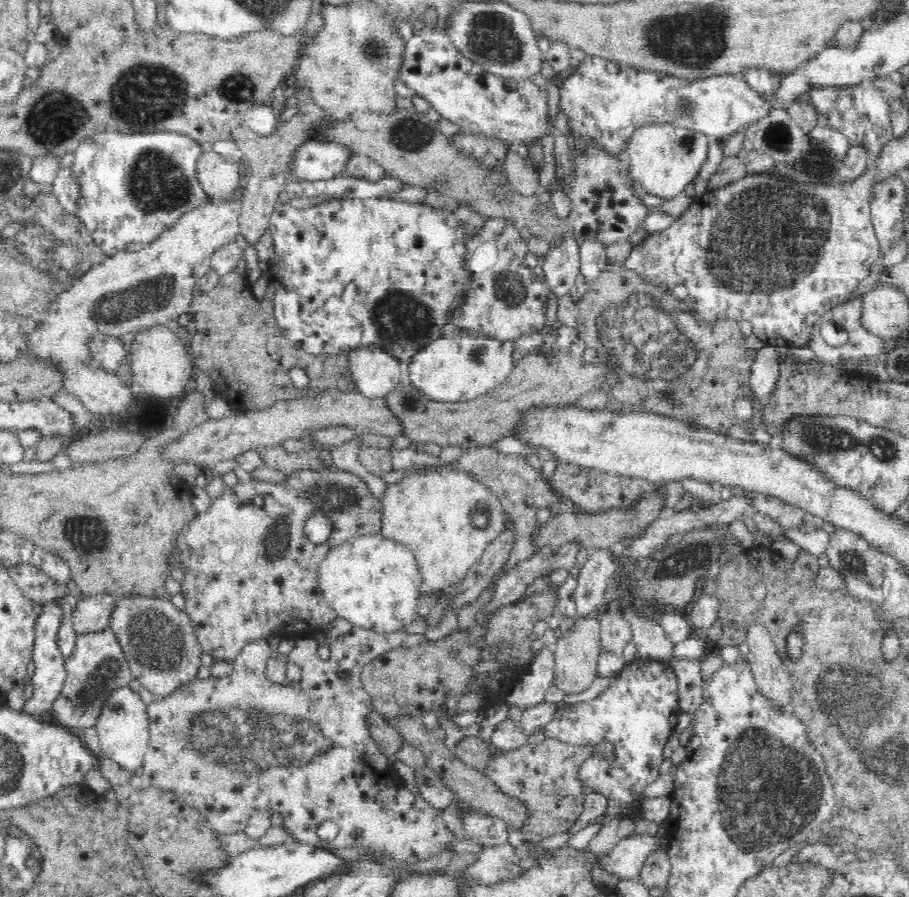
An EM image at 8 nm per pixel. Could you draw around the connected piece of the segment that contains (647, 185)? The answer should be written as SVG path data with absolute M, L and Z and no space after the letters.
M650 123L634 130L624 153L630 161L630 175L639 190L664 200L683 192L705 163L711 135L696 133L673 123Z

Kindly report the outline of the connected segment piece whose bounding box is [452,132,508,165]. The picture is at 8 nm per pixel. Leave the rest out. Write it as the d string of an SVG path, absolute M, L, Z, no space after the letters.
M463 132L452 137L454 143L461 147L462 153L472 153L476 157L482 158L482 161L493 165L504 163L505 150L508 148L501 140L496 138L486 138L479 135Z

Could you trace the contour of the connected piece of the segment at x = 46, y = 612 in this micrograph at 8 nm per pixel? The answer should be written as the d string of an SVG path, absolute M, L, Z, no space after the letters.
M58 598L43 602L41 607L42 610L40 610L40 614L37 614L33 626L35 637L31 657L34 662L34 673L31 679L34 691L30 700L23 706L24 712L34 716L37 714L40 716L46 712L51 713L53 702L58 698L66 678L65 658L58 648L58 632L60 632L64 610L62 610Z

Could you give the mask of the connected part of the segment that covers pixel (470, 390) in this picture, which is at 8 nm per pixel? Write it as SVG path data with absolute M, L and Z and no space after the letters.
M445 335L416 352L405 366L412 387L430 400L455 403L475 399L504 383L513 371L514 342L499 342L481 336L447 338Z

